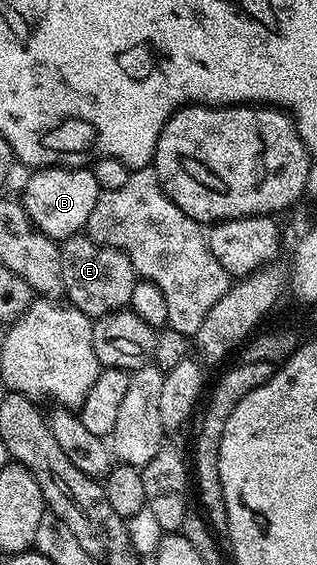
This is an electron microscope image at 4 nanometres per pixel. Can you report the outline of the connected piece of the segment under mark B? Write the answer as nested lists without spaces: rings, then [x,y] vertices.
[[[92,167],[38,168],[31,174],[31,182],[19,193],[19,199],[33,225],[52,240],[64,242],[78,235],[88,225],[91,210],[102,194],[103,185],[97,181]]]

